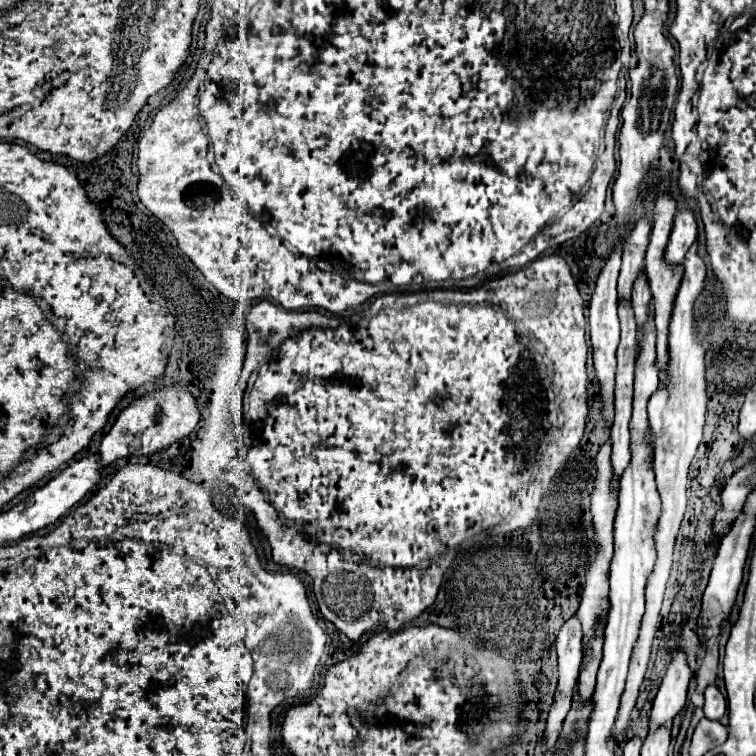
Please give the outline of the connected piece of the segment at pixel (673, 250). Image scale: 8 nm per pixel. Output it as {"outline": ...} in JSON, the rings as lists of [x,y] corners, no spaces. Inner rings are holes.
{"outline":[[[682,204],[674,216],[674,228],[666,246],[666,262],[668,264],[682,264],[688,248],[696,240],[696,218],[688,204]]]}

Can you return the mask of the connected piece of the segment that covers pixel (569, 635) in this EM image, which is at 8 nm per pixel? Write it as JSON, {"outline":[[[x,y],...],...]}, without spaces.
{"outline":[[[570,618],[558,632],[556,638],[556,650],[558,650],[558,672],[560,672],[560,680],[558,680],[558,692],[546,722],[548,728],[548,746],[552,746],[556,742],[556,738],[560,736],[560,728],[564,722],[564,716],[570,710],[570,698],[572,698],[572,688],[576,684],[578,678],[578,668],[582,662],[582,652],[580,652],[580,644],[582,644],[582,632],[580,632],[580,622],[578,618]]]}

